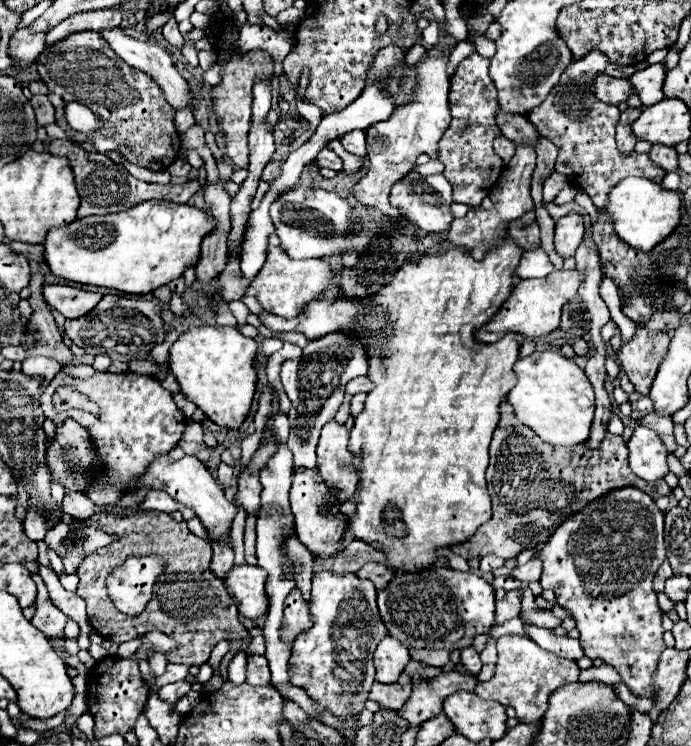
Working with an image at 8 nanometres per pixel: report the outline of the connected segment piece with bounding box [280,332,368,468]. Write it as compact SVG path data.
M340 332L308 342L300 360L286 360L282 364L280 378L292 402L292 408L288 412L288 448L294 454L294 468L316 468L316 444L322 426L338 412L344 398L344 386L356 376L366 376L366 370L368 364L364 348L350 346L350 338Z

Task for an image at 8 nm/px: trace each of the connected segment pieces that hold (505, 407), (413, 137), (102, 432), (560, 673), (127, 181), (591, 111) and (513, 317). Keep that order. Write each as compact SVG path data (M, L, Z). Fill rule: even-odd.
M508 402L500 404L500 422L490 444L486 484L492 498L494 516L482 524L472 538L450 546L454 554L466 560L482 560L490 554L508 560L516 558L526 548L544 546L566 518L616 488L634 486L646 492L652 500L672 494L666 480L646 482L628 468L628 448L622 436L606 432L604 440L594 450L586 444L578 444L574 448L552 446L542 442L528 426L518 422Z
M424 10L422 18L428 22L436 22L440 28L440 42L426 50L426 56L416 64L416 86L412 92L412 98L406 104L400 104L392 116L386 122L372 124L372 128L366 130L366 146L368 146L368 170L360 178L360 182L354 186L354 196L360 204L372 206L376 210L382 210L390 218L400 218L400 212L388 202L390 188L396 180L400 180L404 174L408 174L414 168L414 160L420 154L428 154L430 158L436 158L436 146L440 136L446 132L450 124L450 76L448 76L448 62L450 52L458 44L456 38L448 32L448 22L440 22L432 10Z
M60 372L54 376L54 380L44 390L40 404L42 404L46 418L50 418L54 424L60 424L66 418L74 418L90 432L96 444L100 462L106 466L106 476L100 478L100 482L96 480L96 484L92 484L86 490L90 500L98 506L120 500L120 496L128 492L128 486L136 482L136 478L148 468L148 464L154 460L156 454L166 454L178 444L186 428L186 416L174 404L172 394L166 388L162 388L162 384L156 378L134 374L134 372L126 372L126 374L96 372L88 380L72 378ZM60 386L80 388L80 392L84 392L86 398L98 404L100 414L90 414L86 410L56 412L52 404L52 396L56 388Z
M506 634L496 640L498 644L498 662L494 676L486 682L478 682L476 694L484 700L496 700L504 706L512 706L516 710L516 718L522 724L536 724L546 712L548 696L564 684L578 682L580 668L576 662L560 658L548 650L536 646L530 638Z
M52 140L48 144L48 152L58 154L58 156L66 156L70 160L72 172L74 172L74 180L76 180L76 188L80 194L80 208L78 208L78 218L90 216L90 214L112 214L112 212L124 212L130 210L132 206L146 202L146 200L168 200L168 202L176 202L176 204L186 204L196 190L200 188L198 180L190 180L188 184L148 184L142 180L136 180L122 164L114 164L106 154L100 152L86 152L82 150L78 144L70 142L70 140Z
M588 52L588 56L570 62L570 66L560 76L560 82L552 88L548 98L528 114L528 120L536 126L536 130L542 136L550 138L556 144L556 148L558 148L556 172L566 174L570 184L582 188L594 200L594 204L598 208L604 208L608 192L618 180L622 180L626 176L642 176L642 178L648 178L652 182L660 184L666 172L660 166L652 164L652 160L646 152L640 154L634 150L630 156L624 156L618 150L614 132L616 132L616 124L620 118L620 110L618 110L618 106L600 102L590 92L590 84L594 80L592 76L596 76L600 72L626 78L626 76L634 74L636 68L612 64L608 60L608 56L604 56L604 52Z
M570 268L570 270L554 270L546 278L520 280L514 286L510 298L496 312L496 316L476 332L478 340L496 342L508 332L518 332L528 338L540 338L540 336L550 334L552 330L556 330L560 326L562 308L564 308L564 304L568 304L568 300L576 298L578 288L584 282L584 278L586 278L586 272L582 272L578 268Z

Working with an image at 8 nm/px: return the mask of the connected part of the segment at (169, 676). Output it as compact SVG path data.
M169 663L166 672L157 678L156 684L151 688L152 692L158 692L158 690L166 684L176 682L178 680L184 680L189 674L189 667L183 664Z

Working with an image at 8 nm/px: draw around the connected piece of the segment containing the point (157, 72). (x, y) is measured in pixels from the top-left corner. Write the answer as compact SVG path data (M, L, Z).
M112 28L112 30L104 30L102 32L104 40L110 44L110 48L132 68L152 76L152 80L156 80L156 84L162 88L166 100L172 104L172 108L182 108L182 106L192 106L192 92L190 92L190 84L180 76L180 72L176 70L174 62L172 62L172 56L158 44L150 44L150 42L138 42L138 40L132 40L128 36L122 34L120 28Z

